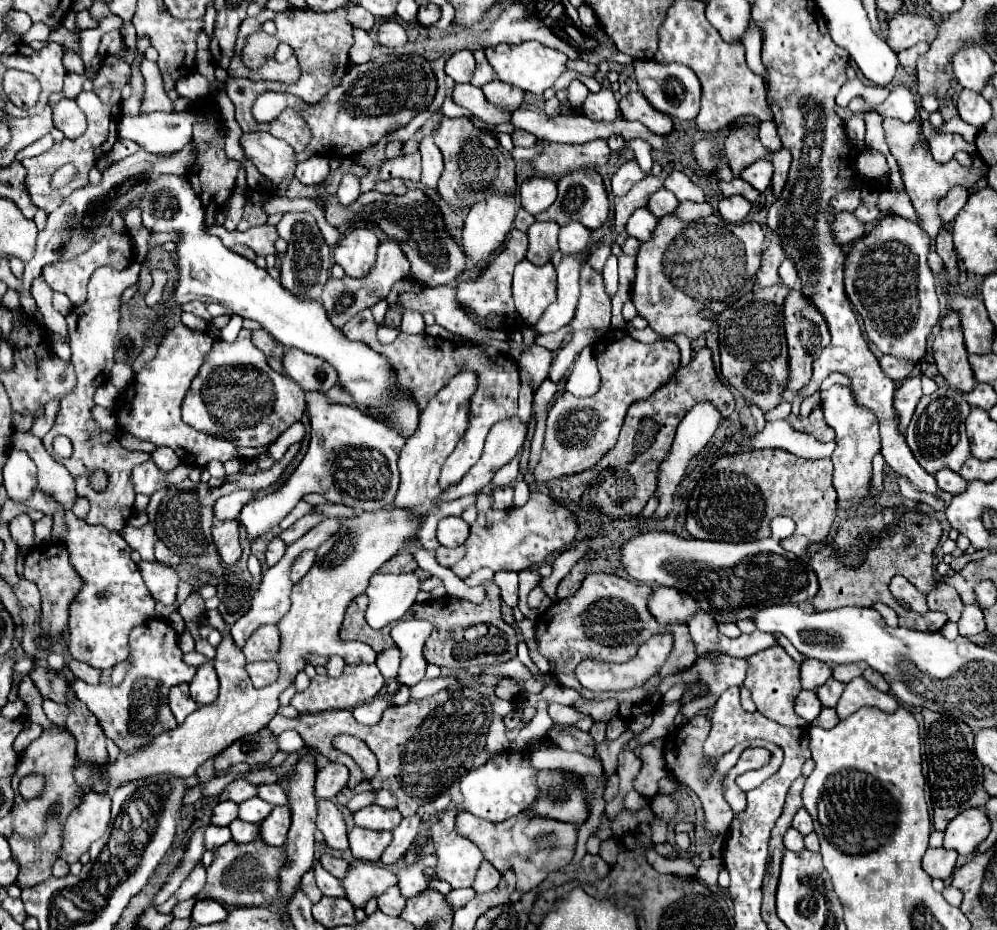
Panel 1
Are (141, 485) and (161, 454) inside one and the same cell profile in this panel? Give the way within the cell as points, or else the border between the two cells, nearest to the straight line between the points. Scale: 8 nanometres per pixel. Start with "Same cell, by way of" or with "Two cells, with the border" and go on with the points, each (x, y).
Two cells, with the border (151, 460), (165, 473), (171, 472), (182, 462)

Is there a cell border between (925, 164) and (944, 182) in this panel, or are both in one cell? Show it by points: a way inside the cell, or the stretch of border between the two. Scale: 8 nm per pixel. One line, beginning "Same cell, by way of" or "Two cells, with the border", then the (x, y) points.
Same cell, by way of (931, 177)

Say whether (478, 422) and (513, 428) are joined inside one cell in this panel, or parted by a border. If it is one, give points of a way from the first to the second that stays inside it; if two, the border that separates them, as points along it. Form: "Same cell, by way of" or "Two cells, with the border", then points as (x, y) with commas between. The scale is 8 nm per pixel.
Two cells, with the border (465, 475), (481, 457), (487, 435), (495, 426), (495, 423), (517, 416)

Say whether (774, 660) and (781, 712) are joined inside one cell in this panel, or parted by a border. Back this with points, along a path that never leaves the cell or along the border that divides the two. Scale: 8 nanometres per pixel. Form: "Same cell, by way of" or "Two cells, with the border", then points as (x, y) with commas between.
Same cell, by way of (781, 694)

